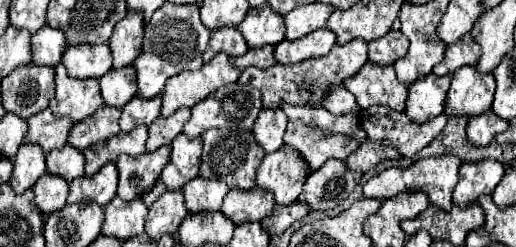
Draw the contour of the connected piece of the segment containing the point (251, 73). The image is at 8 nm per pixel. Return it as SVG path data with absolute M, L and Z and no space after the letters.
M352 39L352 43L334 45L328 55L324 57L312 57L294 65L280 65L276 63L272 69L258 69L250 67L244 69L240 75L240 83L250 83L262 93L262 105L264 107L278 107L280 101L286 103L308 103L308 105L320 105L322 97L326 93L326 87L342 83L344 79L356 75L360 67L366 63L366 41L364 39Z

